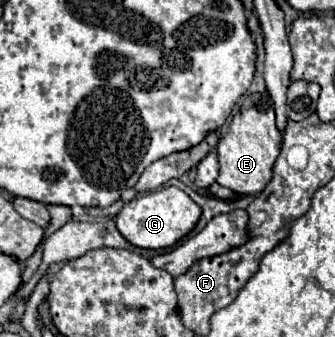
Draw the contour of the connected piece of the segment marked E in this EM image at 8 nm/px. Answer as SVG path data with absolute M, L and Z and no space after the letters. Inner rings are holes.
M266 92L248 96L240 108L238 114L234 114L228 132L218 142L218 160L220 160L220 176L218 184L230 188L236 194L258 194L264 190L264 186L272 178L274 162L280 154L280 142L282 134L276 128L274 118L274 106Z

